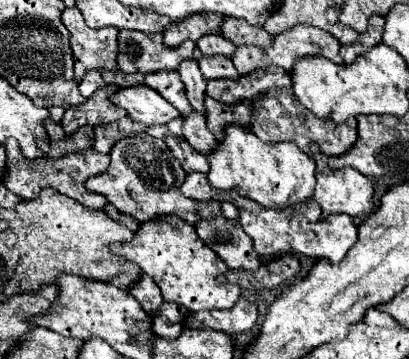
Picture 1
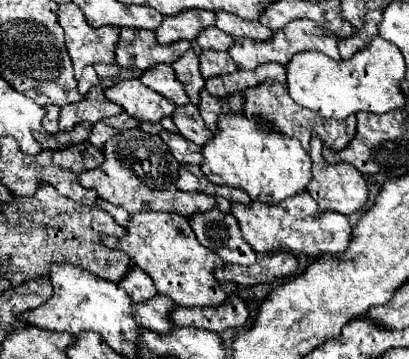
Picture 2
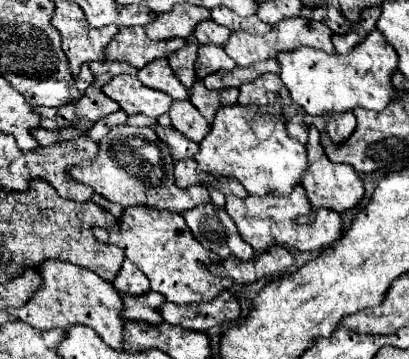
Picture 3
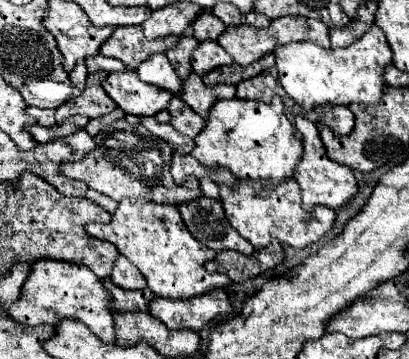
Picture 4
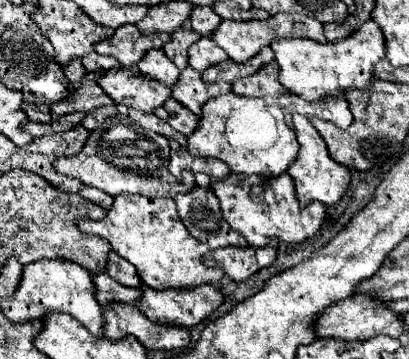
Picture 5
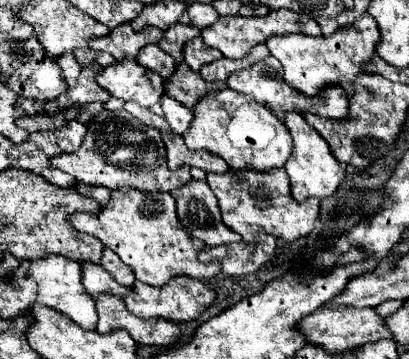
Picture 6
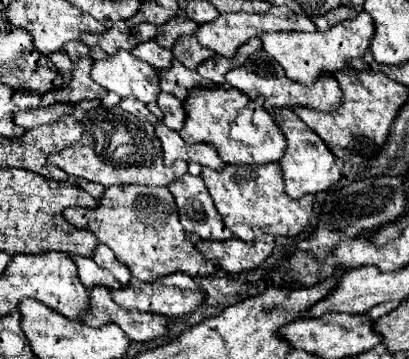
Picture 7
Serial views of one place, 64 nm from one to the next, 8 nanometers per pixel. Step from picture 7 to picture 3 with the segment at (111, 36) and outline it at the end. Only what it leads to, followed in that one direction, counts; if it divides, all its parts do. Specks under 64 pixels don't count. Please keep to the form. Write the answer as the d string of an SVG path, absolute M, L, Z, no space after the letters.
M142 26L122 27L119 28L112 44L108 46L108 60L128 62L136 68L144 68L152 60L170 58L184 44L186 44L184 38L154 42L146 36L145 28Z

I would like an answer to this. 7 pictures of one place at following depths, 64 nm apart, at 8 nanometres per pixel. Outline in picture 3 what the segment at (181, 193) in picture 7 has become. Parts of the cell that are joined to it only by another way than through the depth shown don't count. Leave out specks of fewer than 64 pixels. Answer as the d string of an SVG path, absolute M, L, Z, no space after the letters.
M210 202L206 206L192 208L182 216L192 234L196 236L196 240L210 252L218 254L220 258L230 258L230 256L238 260L254 258L252 246L242 240L234 220L228 216L224 208L218 208Z

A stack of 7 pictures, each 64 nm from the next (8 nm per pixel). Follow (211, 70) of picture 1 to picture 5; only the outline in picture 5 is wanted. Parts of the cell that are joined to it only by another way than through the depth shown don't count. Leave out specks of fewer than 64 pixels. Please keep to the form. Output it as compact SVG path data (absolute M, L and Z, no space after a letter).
M200 38L196 44L192 44L192 48L188 50L188 62L196 72L204 72L208 66L212 64L220 64L226 62L228 54L212 42L212 38Z

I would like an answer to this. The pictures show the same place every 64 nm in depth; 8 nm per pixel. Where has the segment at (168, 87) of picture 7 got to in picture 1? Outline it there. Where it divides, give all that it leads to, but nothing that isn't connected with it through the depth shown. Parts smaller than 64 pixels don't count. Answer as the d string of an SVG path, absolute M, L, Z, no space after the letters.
M206 96L206 108L208 108L208 130L216 136L216 140L224 140L224 130L226 126L230 126L234 122L234 110L228 108L226 104L220 104L218 100L212 100L210 96Z

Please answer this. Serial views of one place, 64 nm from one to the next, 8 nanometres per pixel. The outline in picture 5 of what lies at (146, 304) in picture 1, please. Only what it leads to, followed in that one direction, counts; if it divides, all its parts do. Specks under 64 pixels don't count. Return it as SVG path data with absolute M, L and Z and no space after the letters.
M110 252L106 272L110 274L112 280L116 280L122 286L132 286L132 288L142 286L142 280L140 280L136 268L132 264L128 264L128 260L124 260L122 256L116 256L116 252Z

